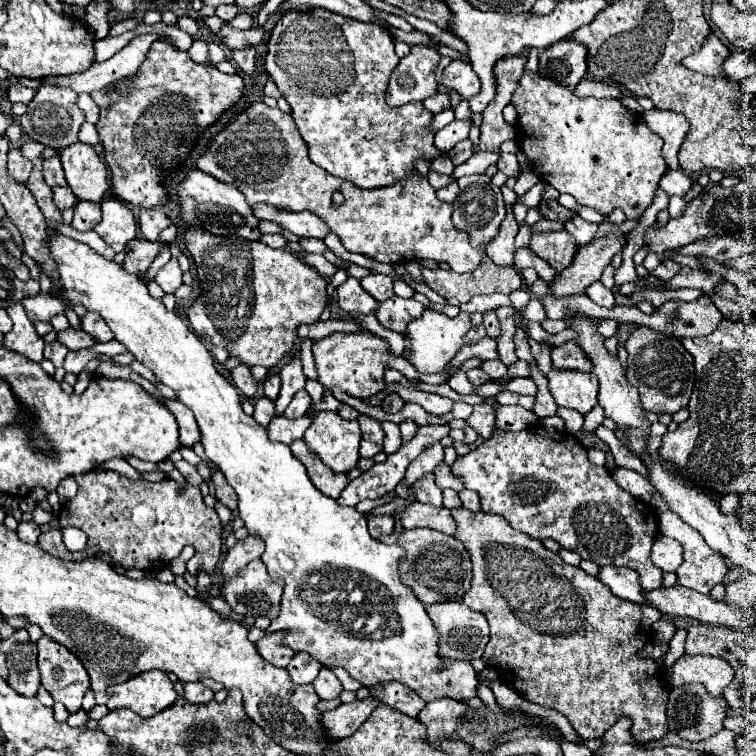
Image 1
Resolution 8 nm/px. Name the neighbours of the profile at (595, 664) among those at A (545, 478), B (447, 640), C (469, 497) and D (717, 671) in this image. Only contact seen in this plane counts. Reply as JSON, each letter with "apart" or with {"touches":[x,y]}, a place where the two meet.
{"A":{"touches":[510,525]},"B":{"touches":[486,620]},"C":{"touches":[470,510]},"D":{"touches":[668,680]}}

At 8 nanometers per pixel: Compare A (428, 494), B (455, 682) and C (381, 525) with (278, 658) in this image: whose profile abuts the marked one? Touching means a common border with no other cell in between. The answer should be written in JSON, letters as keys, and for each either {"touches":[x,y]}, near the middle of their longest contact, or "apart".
{"A":"apart","B":{"touches":[282,639]},"C":"apart"}

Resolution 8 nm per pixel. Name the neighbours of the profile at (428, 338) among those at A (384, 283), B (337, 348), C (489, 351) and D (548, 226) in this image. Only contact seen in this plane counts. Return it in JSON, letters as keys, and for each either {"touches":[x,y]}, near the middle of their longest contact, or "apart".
{"A":"apart","B":{"touches":[412,364]},"C":{"touches":[453,356]},"D":"apart"}

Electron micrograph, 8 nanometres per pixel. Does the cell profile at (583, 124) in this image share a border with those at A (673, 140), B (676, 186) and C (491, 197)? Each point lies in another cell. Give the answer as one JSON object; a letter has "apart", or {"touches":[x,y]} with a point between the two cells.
{"A":{"touches":[658,136]},"B":{"touches":[661,177]},"C":"apart"}

